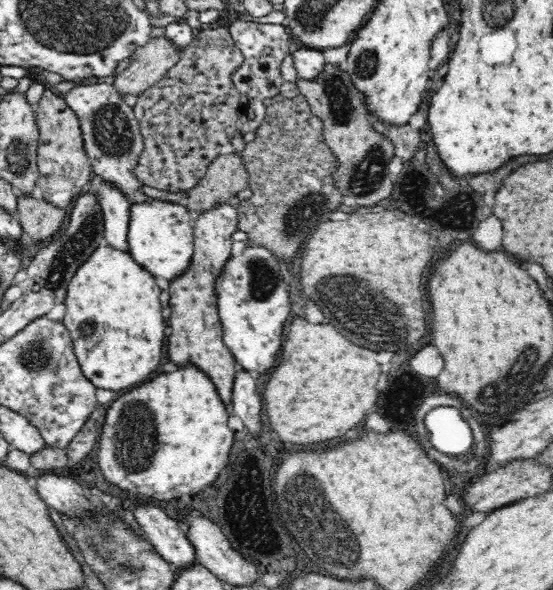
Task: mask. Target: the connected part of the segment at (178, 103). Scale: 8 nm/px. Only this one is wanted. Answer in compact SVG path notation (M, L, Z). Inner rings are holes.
M226 25L222 26L208 26L202 28L199 32L194 33L191 44L182 52L180 61L173 65L160 81L157 81L154 85L151 85L147 90L144 90L138 97L136 104L133 106L133 112L138 120L142 139L144 142L144 149L142 153L137 157L135 167L135 176L139 177L139 180L143 182L143 185L158 189L158 191L165 191L170 193L186 192L188 193L193 187L204 177L208 165L211 161L218 157L220 153L226 153L224 151L224 145L228 145L234 135L238 133L238 121L239 121L239 103L240 92L234 85L232 74L243 64L243 53L236 47L232 34L228 31Z

